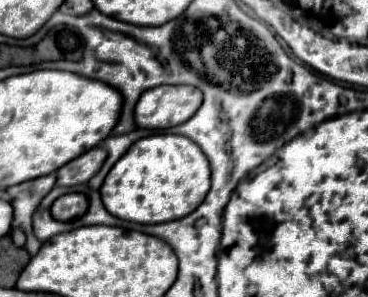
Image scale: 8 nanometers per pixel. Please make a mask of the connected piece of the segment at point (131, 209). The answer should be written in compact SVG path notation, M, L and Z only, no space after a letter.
M149 135L129 147L99 191L107 211L119 219L143 225L175 221L193 213L209 193L209 161L189 137Z

